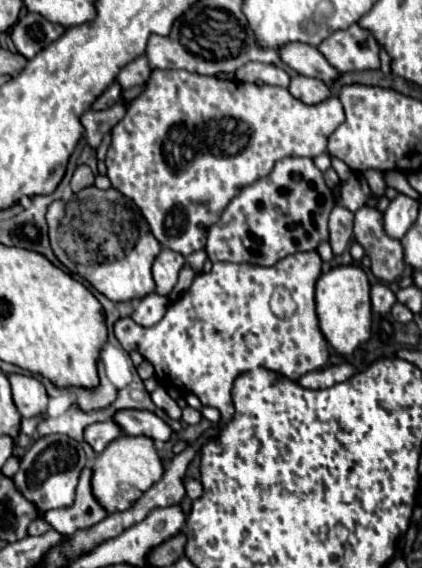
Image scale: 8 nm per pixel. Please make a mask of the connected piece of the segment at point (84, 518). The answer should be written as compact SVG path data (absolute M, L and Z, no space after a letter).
M85 469L81 473L73 507L65 507L65 509L45 513L45 521L55 531L59 531L61 535L71 535L77 529L91 527L107 515L105 509L97 503L97 499L93 499L93 493L91 493L91 487L89 487L89 475L91 475L89 469Z

